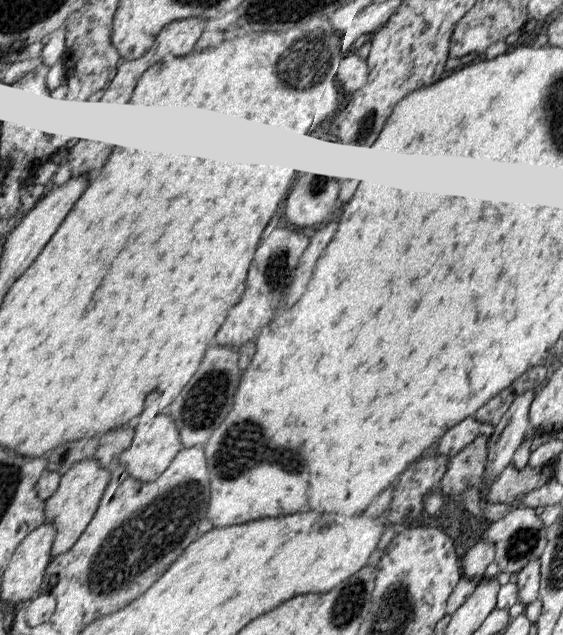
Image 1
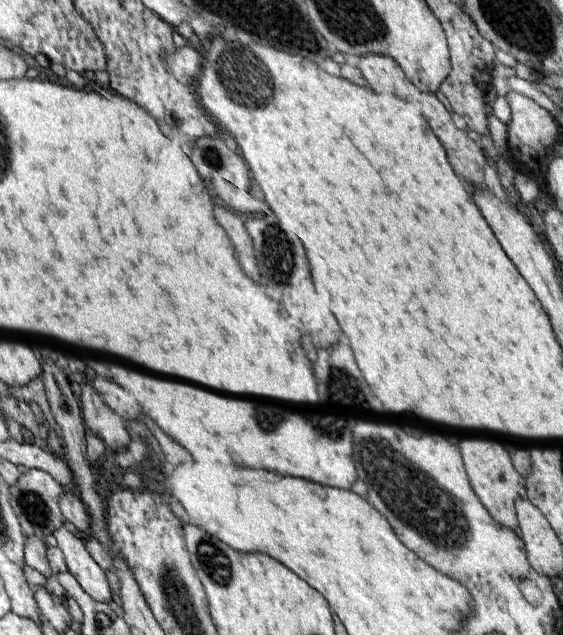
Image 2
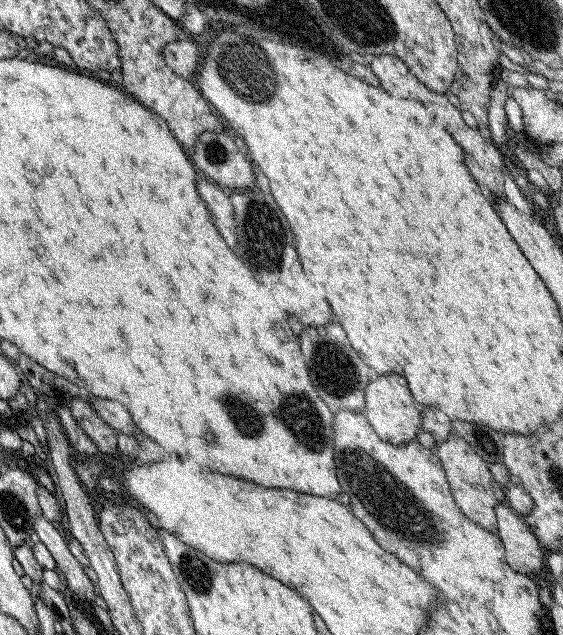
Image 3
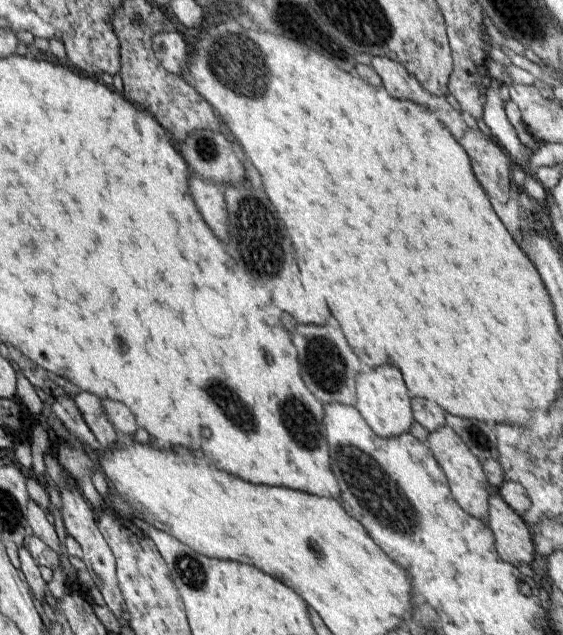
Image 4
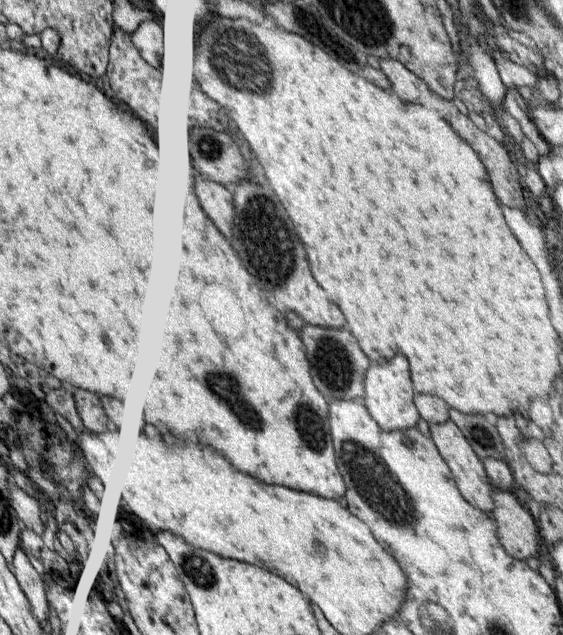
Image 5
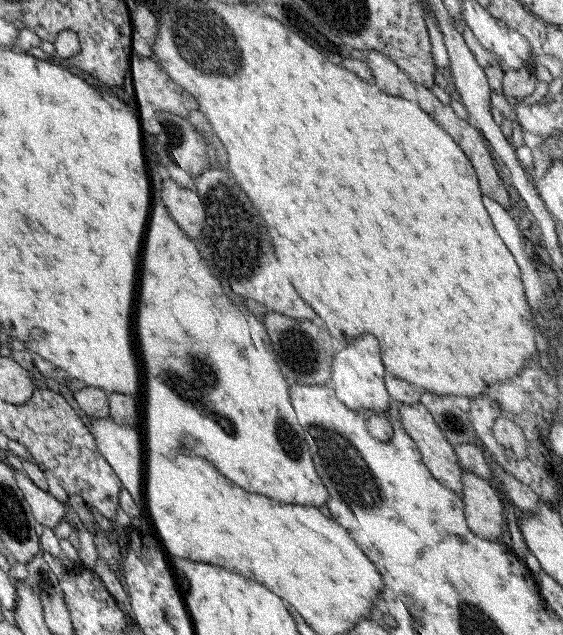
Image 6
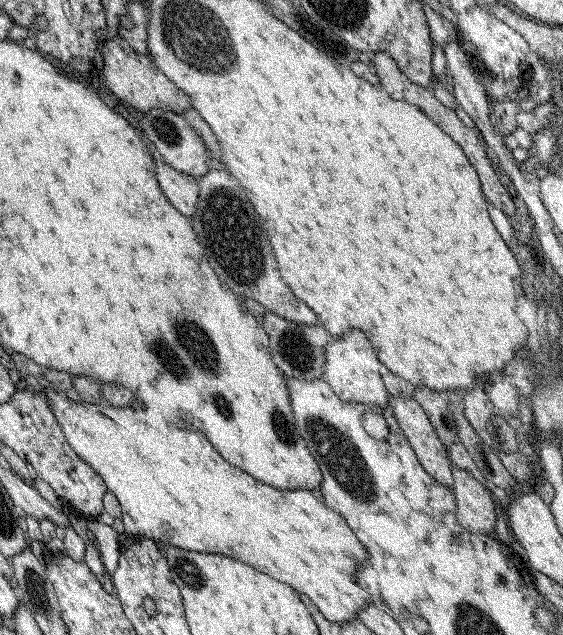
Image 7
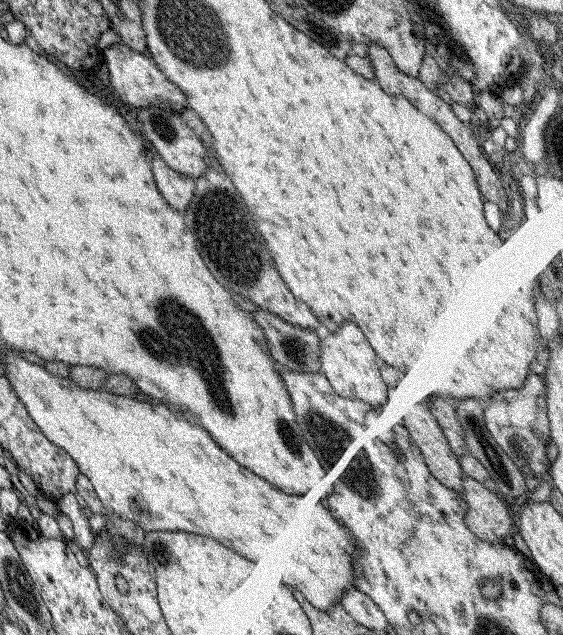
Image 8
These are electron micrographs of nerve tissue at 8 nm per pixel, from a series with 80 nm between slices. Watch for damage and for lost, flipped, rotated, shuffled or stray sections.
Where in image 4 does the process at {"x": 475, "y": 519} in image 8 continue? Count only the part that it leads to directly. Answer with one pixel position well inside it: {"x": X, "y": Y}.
{"x": 514, "y": 540}

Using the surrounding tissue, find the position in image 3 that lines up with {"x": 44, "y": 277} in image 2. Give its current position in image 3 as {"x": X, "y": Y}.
{"x": 38, "y": 247}

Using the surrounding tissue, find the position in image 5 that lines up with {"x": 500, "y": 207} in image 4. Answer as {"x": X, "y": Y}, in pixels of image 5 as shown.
{"x": 507, "y": 208}

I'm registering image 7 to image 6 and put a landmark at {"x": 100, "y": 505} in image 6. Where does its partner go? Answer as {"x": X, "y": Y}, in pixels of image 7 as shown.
{"x": 88, "y": 504}

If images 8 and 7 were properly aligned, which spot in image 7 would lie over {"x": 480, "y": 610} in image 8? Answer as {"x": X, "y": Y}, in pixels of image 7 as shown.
{"x": 464, "y": 599}

